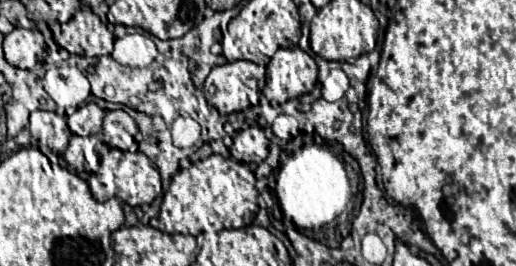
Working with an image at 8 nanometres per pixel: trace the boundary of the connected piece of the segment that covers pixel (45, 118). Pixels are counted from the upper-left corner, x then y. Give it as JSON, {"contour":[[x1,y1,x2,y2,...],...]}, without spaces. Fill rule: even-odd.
{"contour":[[37,110,30,114,31,135,38,138,40,151,52,164,57,164,72,136,66,117,55,112]]}

